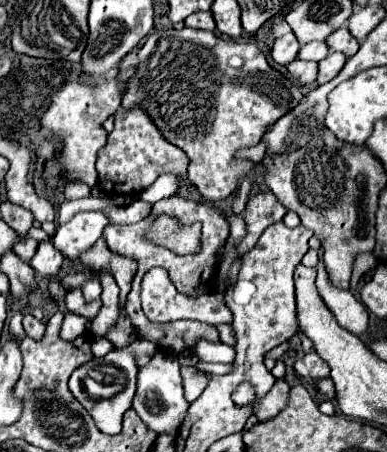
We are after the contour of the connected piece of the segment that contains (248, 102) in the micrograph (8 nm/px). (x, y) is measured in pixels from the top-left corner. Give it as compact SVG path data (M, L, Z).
M185 27L181 31L161 29L145 37L143 47L139 49L139 65L135 67L135 75L129 79L127 91L123 95L123 107L127 111L139 107L149 113L161 135L169 143L183 149L191 159L189 181L207 201L221 201L233 195L239 187L239 181L255 167L247 159L237 159L237 151L255 147L265 129L285 115L285 111L291 111L301 97L303 95L299 87L275 71L255 43L237 43L211 31Z

